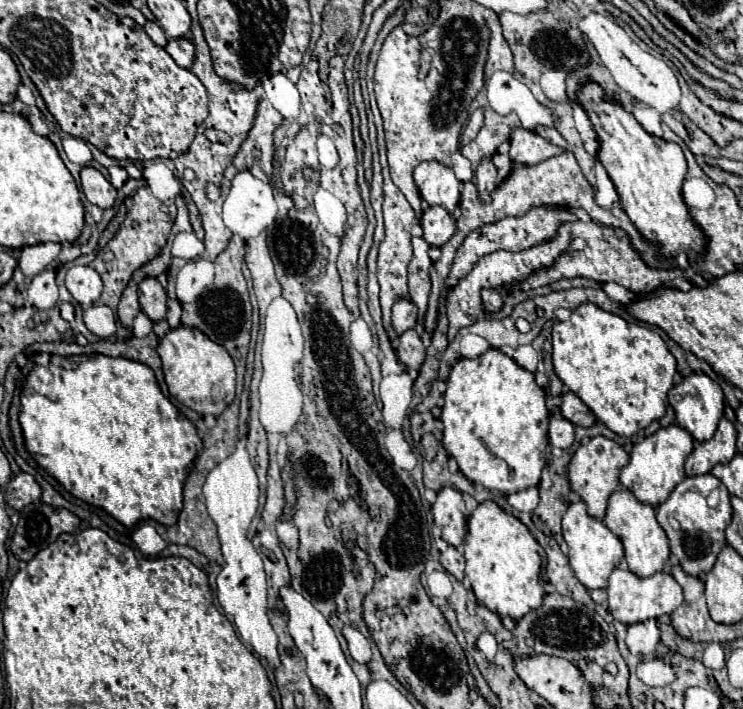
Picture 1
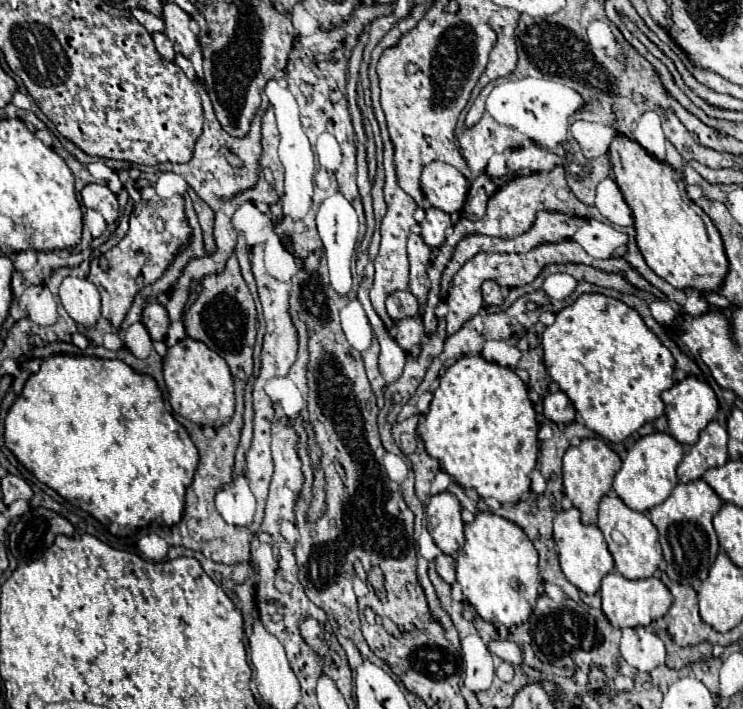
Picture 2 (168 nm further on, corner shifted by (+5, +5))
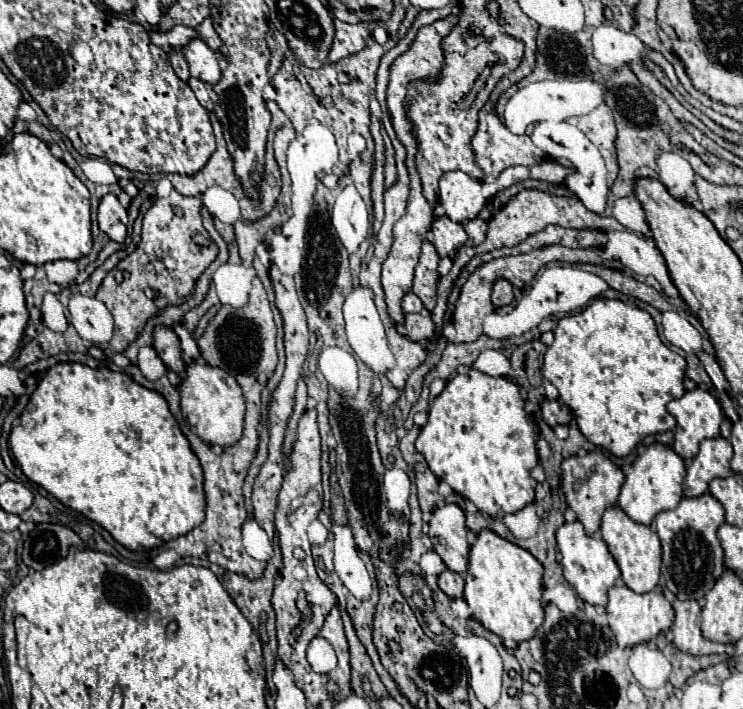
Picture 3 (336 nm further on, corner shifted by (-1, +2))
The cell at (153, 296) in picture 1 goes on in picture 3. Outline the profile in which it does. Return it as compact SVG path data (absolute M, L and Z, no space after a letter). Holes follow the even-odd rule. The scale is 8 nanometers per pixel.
M158 327L154 333L154 349L158 353L158 357L164 361L164 365L174 371L176 375L184 373L186 363L182 359L182 349L180 349L180 341L174 335L172 329L168 327Z

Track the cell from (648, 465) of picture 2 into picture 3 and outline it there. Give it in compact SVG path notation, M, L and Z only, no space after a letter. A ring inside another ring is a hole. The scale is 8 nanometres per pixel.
M654 443L632 463L632 471L626 475L626 481L618 497L618 507L632 521L650 525L660 511L674 509L680 503L684 477L686 477L686 467L684 467L682 457L672 447Z

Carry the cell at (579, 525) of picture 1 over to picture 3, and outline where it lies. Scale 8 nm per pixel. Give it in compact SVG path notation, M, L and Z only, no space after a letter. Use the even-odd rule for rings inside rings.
M580 521L564 523L556 531L556 541L558 541L558 551L562 555L560 563L564 569L564 579L574 587L578 597L590 605L606 605L606 593L612 585L616 585L620 577L620 569L616 561L610 557L606 543L600 537L586 535Z

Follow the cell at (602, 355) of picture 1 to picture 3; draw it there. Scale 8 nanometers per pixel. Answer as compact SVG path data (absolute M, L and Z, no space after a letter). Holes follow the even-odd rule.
M594 299L584 311L580 311L580 313L576 313L576 315L566 315L566 317L562 317L562 319L558 321L556 331L554 331L554 343L548 347L548 351L546 351L546 355L544 355L544 365L542 365L542 375L544 375L552 385L558 387L558 391L560 391L560 401L562 401L568 409L572 409L572 415L574 415L574 419L576 419L576 423L578 423L580 433L582 433L592 445L596 445L596 447L600 447L600 449L612 453L614 457L626 457L646 435L656 435L656 433L674 431L676 419L668 413L666 405L668 405L672 399L678 399L678 397L684 395L684 385L682 385L682 383L684 383L684 373L686 373L686 361L684 361L684 357L680 357L678 353L674 353L672 349L668 349L668 347L662 343L662 339L660 339L660 335L658 335L658 331L656 331L654 319L652 319L646 311L638 309L636 305L626 305L626 303L618 301L618 299Z

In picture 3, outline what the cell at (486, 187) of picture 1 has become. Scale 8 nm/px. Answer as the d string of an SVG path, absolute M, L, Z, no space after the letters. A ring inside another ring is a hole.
M472 219L472 221L468 221L466 223L466 233L468 233L468 241L466 241L466 245L468 247L476 247L476 245L480 245L482 241L484 241L484 237L486 237L486 221L482 221L482 219Z

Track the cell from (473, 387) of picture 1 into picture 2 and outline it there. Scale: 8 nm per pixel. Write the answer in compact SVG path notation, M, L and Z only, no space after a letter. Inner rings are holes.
M480 354L458 358L440 378L440 386L434 392L424 422L418 426L418 434L424 438L428 454L438 458L442 468L454 476L462 488L476 488L482 498L496 498L502 504L528 496L530 472L538 460L538 422L528 398L528 388L512 368L490 362Z

